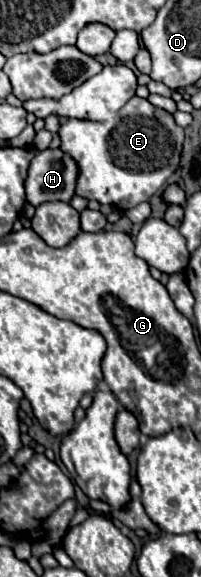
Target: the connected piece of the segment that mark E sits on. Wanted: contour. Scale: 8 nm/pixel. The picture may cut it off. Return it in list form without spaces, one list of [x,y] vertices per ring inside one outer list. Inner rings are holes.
[[[138,96],[128,100],[114,120],[88,122],[70,118],[60,126],[58,134],[62,152],[74,156],[78,164],[76,196],[110,204],[118,210],[148,202],[162,188],[180,164],[184,142],[184,130],[176,126],[172,114]]]

